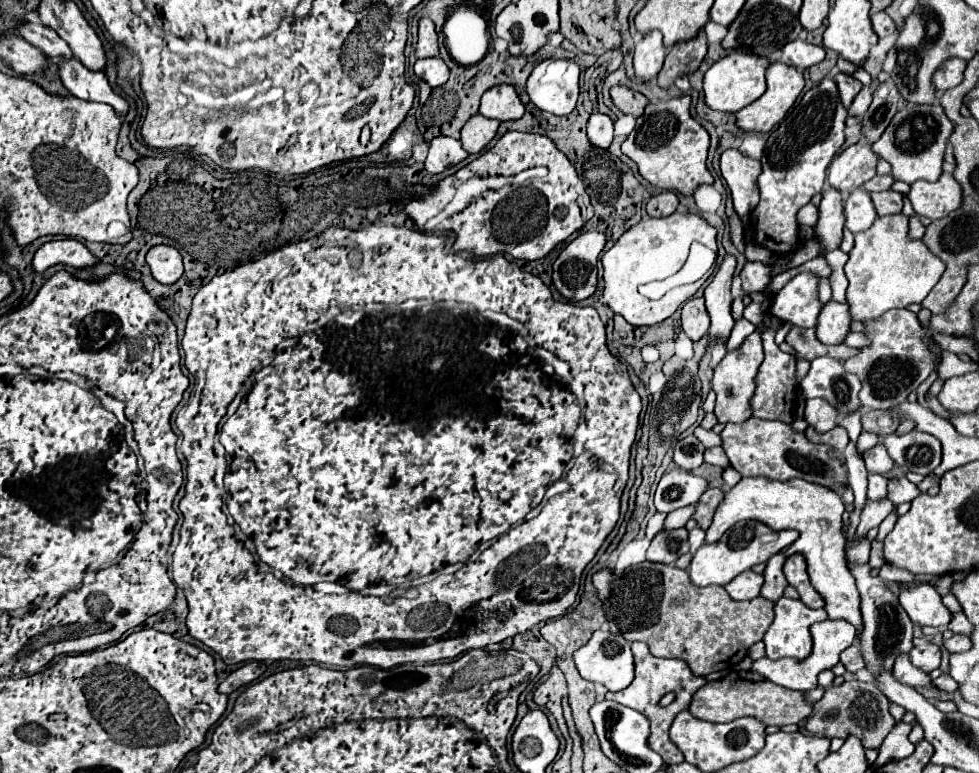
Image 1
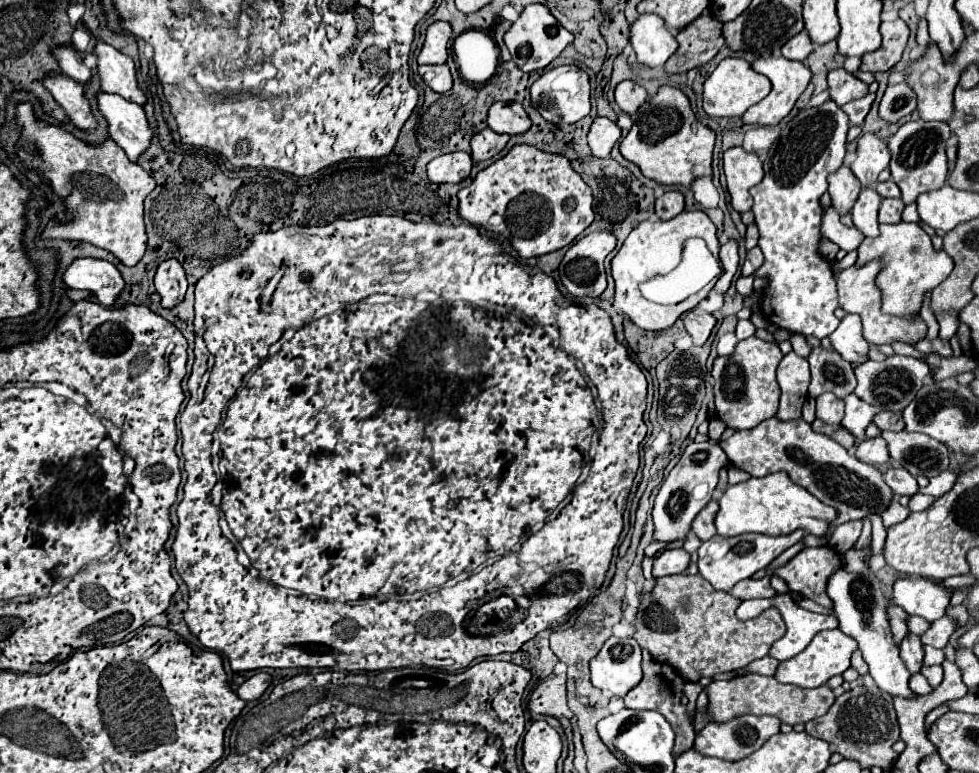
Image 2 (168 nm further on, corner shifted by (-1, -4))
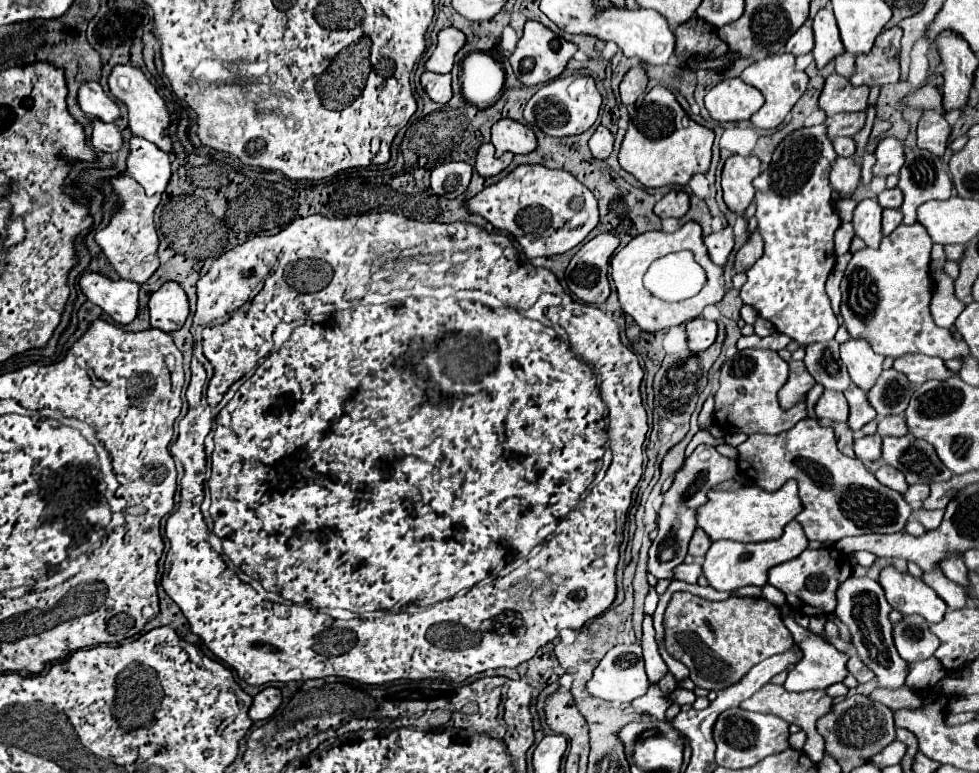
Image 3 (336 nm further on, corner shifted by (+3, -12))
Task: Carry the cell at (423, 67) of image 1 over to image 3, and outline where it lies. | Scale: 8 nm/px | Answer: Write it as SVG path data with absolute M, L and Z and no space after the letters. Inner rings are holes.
M424 72L420 78L422 88L426 94L440 104L446 104L452 98L452 86L450 86L450 74L438 74L436 72Z

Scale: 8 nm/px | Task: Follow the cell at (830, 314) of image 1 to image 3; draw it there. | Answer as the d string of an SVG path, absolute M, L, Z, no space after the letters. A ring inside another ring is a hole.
M848 338L844 344L840 344L840 358L848 368L848 374L856 386L862 390L868 390L874 386L874 380L882 372L884 358L876 352L872 352L868 340Z

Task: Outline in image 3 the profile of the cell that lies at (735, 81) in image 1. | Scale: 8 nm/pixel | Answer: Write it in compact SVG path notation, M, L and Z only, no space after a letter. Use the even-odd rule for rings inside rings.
M724 78L704 96L704 106L716 122L748 120L762 104L762 92L740 78Z

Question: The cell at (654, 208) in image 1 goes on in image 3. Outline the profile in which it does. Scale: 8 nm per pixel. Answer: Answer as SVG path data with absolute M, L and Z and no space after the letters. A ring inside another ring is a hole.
M672 190L668 192L656 206L654 206L654 214L658 218L682 218L688 210L688 194L686 192L678 192Z

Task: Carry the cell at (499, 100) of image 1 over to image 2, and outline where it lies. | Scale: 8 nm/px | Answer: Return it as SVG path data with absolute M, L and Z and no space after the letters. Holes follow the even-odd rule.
M496 102L488 112L488 126L496 134L524 134L530 130L532 122L524 112L522 104L516 102Z

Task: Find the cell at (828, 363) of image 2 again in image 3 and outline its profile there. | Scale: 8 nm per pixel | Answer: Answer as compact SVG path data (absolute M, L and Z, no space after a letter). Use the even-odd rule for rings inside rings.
M836 340L806 346L804 364L806 364L810 376L818 384L822 384L824 390L844 392L852 384L848 370L838 356L838 342Z

